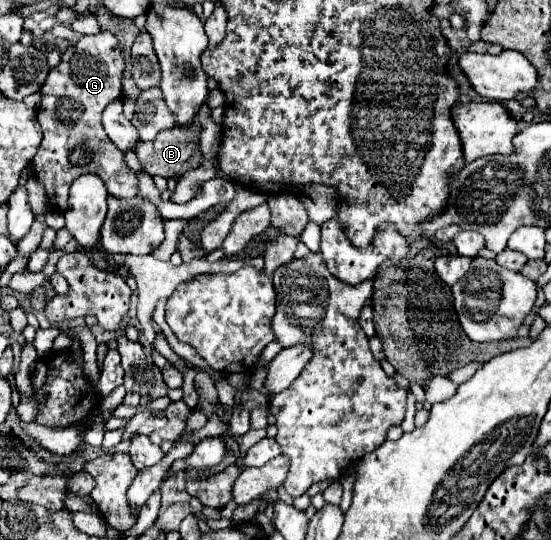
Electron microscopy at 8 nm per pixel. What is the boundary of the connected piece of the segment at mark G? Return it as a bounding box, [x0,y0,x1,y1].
[32,32,138,212]

